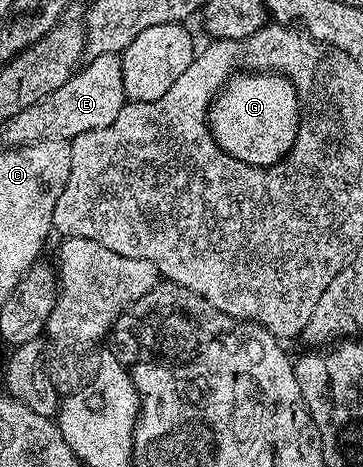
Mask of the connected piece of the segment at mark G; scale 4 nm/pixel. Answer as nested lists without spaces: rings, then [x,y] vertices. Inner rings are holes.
[[[238,72],[210,106],[210,135],[226,154],[249,166],[272,166],[294,147],[302,108],[290,79],[281,72]]]

